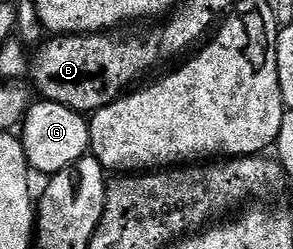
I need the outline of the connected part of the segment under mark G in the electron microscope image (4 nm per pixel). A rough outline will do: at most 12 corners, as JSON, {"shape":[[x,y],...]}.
{"shape":[[35,101],[23,116],[28,168],[52,176],[88,154],[80,112]]}

